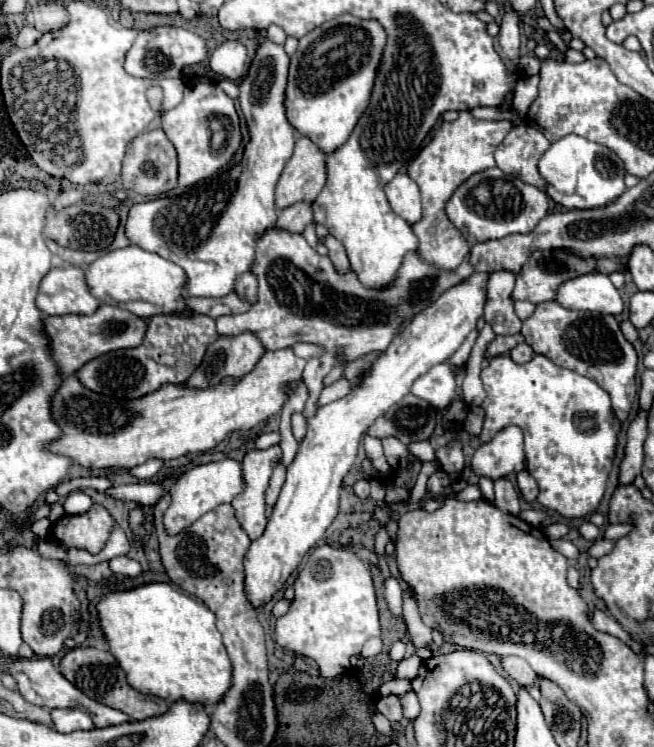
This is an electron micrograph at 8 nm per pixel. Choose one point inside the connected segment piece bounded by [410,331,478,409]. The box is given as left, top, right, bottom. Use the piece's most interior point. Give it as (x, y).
(437, 386)

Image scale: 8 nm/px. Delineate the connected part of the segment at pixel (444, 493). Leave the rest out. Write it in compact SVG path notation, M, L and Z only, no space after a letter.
M436 471L436 473L428 479L428 491L430 491L434 497L448 497L448 495L452 495L452 481L450 481L448 473Z

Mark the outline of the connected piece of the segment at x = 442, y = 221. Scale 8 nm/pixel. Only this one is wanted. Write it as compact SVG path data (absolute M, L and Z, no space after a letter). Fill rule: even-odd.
M460 111L458 119L452 123L442 123L428 145L416 155L408 165L408 175L414 179L422 193L422 219L412 225L414 235L418 237L418 255L424 263L434 265L444 271L454 271L464 261L470 251L470 243L464 235L452 225L444 207L452 193L474 173L480 173L488 167L494 167L494 151L511 130L511 121L486 121L472 117L470 111Z

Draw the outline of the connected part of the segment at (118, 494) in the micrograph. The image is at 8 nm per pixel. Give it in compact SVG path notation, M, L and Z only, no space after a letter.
M134 483L134 485L114 485L106 491L100 491L106 497L118 499L118 501L136 501L142 505L156 505L156 501L164 495L162 483Z

